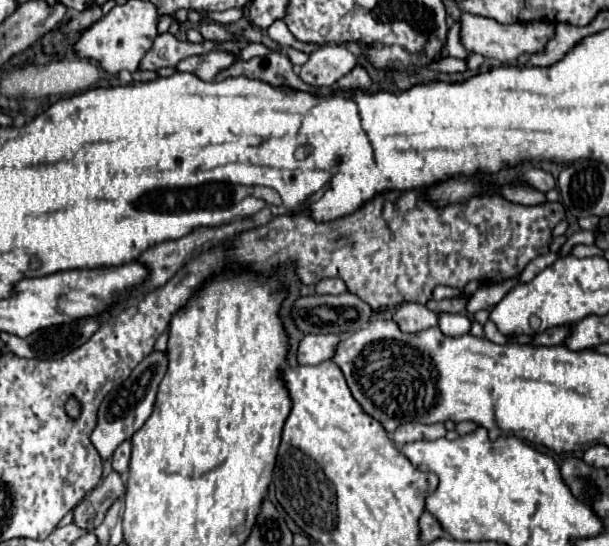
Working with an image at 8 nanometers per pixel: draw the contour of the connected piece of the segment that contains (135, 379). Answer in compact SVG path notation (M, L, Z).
M152 351L142 363L138 363L134 367L134 371L130 373L130 377L114 387L114 391L110 391L106 395L106 399L102 401L100 405L100 411L98 411L98 423L92 431L92 445L96 447L96 451L100 453L100 457L106 461L112 457L112 453L116 451L116 447L124 441L130 441L132 435L144 425L144 421L150 417L152 413L152 407L154 407L154 399L156 399L156 391L158 391L158 385L166 373L166 365L168 365L168 359L166 359L166 353L160 353L160 351Z

